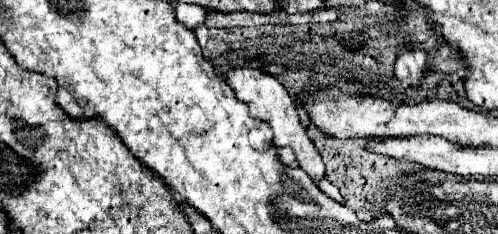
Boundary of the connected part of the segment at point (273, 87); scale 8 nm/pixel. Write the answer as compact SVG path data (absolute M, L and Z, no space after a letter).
M238 68L238 70L230 70L226 74L226 80L230 84L230 88L236 92L236 98L240 102L246 102L250 108L250 116L252 118L260 118L264 122L270 124L270 128L274 130L274 146L280 148L292 148L292 152L296 154L296 164L314 180L322 180L324 178L324 162L318 154L318 150L314 148L312 140L306 136L306 130L302 128L298 114L296 114L296 104L290 100L286 88L272 78L270 74L262 74L260 70L252 70L252 68Z

